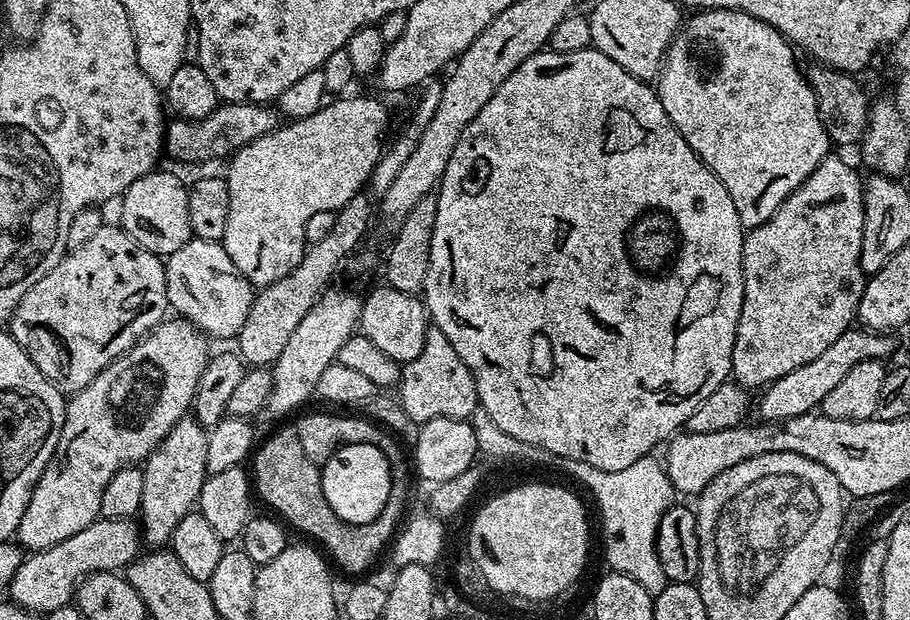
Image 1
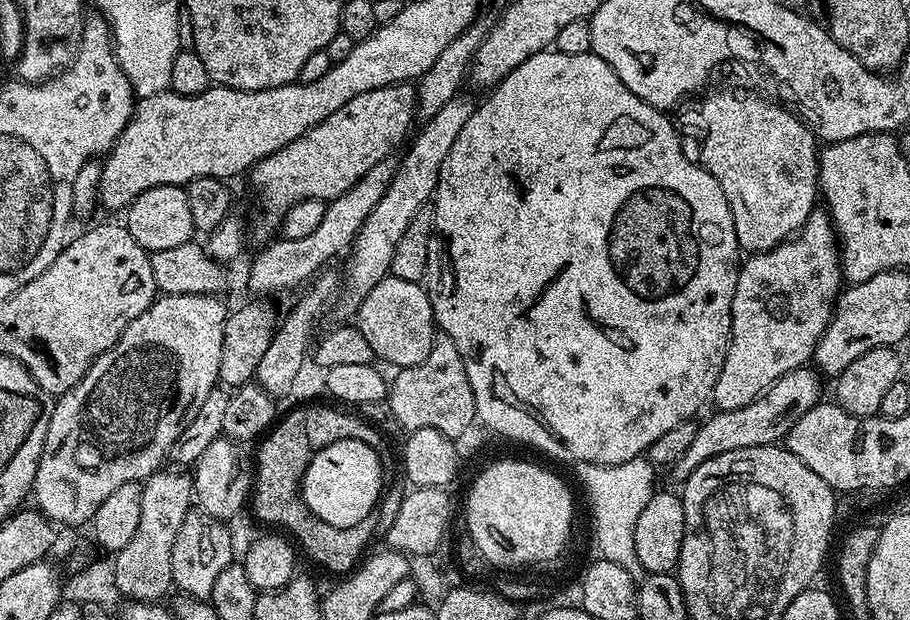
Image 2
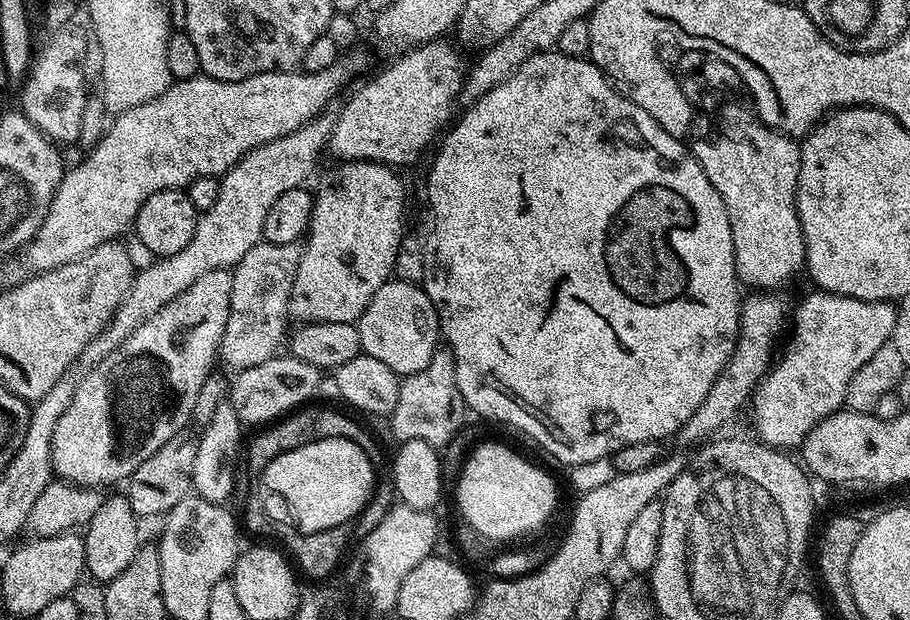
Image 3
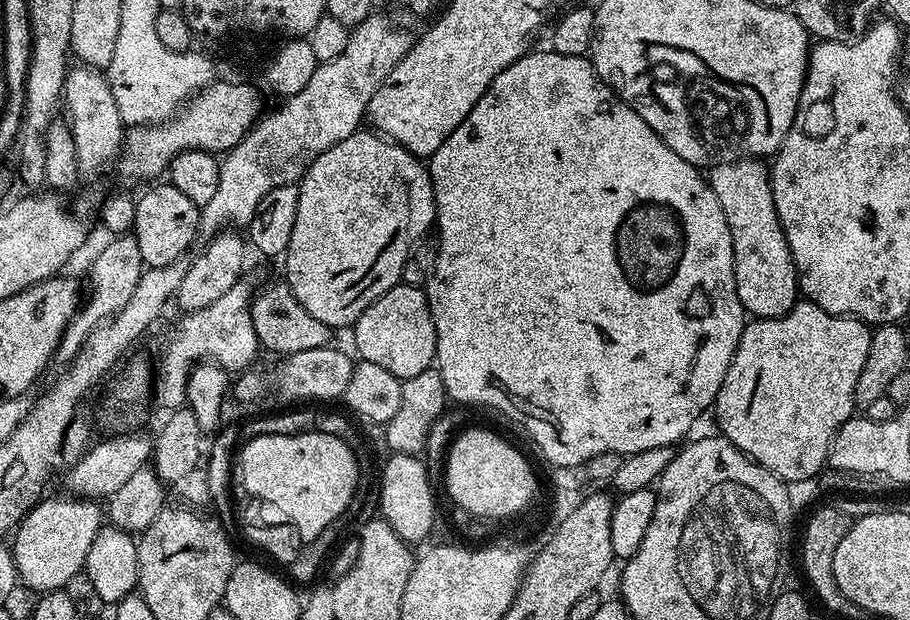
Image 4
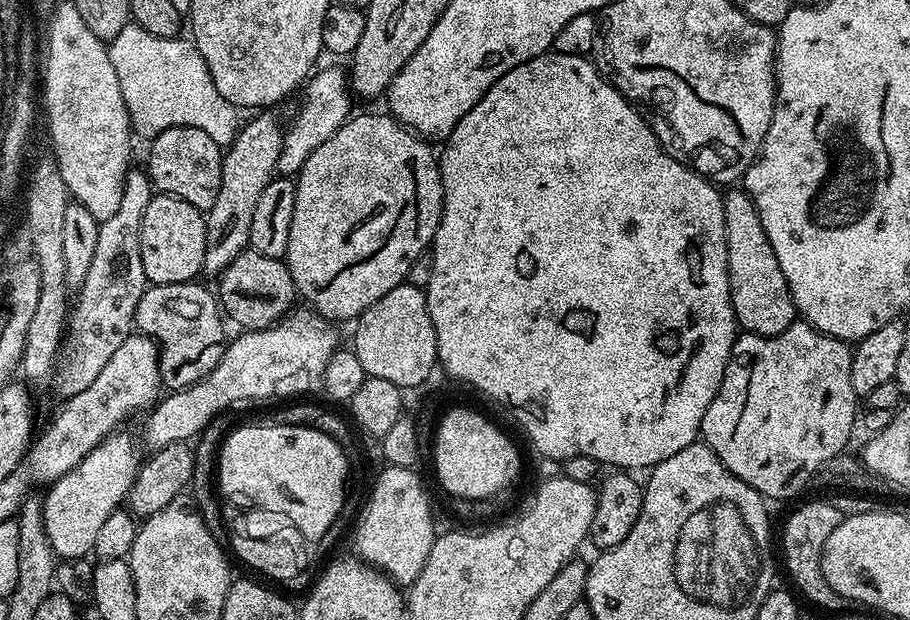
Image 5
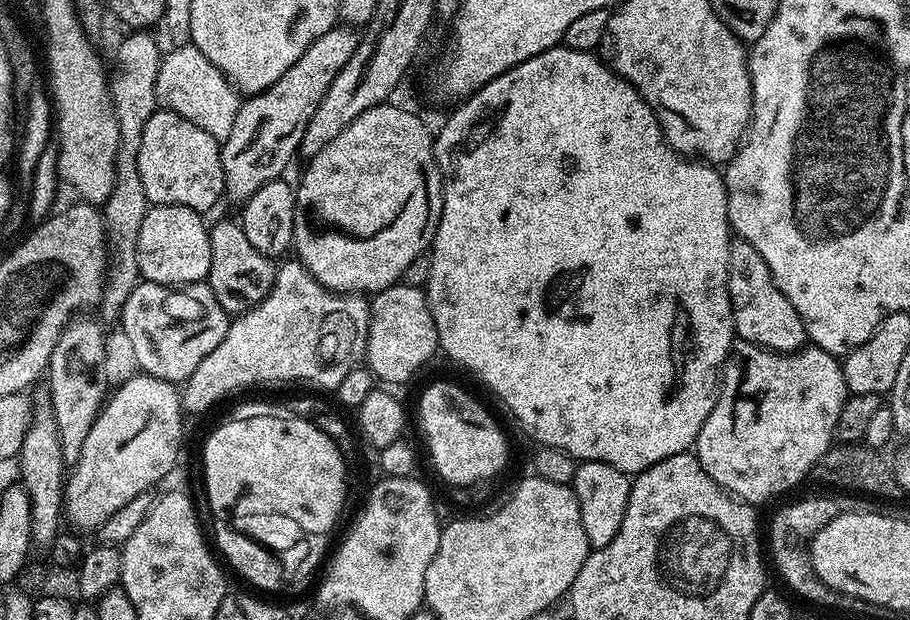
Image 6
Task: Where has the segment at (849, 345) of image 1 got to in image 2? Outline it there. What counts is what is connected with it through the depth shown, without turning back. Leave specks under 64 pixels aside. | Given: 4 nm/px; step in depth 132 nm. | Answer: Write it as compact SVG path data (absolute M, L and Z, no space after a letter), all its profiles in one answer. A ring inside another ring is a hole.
M805 366L790 370L790 374L782 374L774 386L770 386L750 406L742 406L738 410L726 410L725 412L713 411L712 420L701 423L694 434L694 442L686 449L686 454L677 460L674 465L677 481L683 482L689 474L698 470L702 462L714 458L718 454L730 454L730 450L742 450L750 446L766 446L783 441L788 431L810 410L815 404L821 403L820 380L822 376L815 367Z

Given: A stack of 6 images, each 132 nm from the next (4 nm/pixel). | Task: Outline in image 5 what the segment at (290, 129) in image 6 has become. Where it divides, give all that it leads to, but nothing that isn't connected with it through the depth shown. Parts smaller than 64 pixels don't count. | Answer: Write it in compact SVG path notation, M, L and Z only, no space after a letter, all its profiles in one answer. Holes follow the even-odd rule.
M260 110L248 125L237 131L235 140L227 145L222 162L222 182L218 186L218 198L206 212L206 254L204 272L219 277L240 252L249 247L250 222L254 218L254 206L262 198L262 190L278 172L278 158L282 154L285 125L275 116L275 111Z

